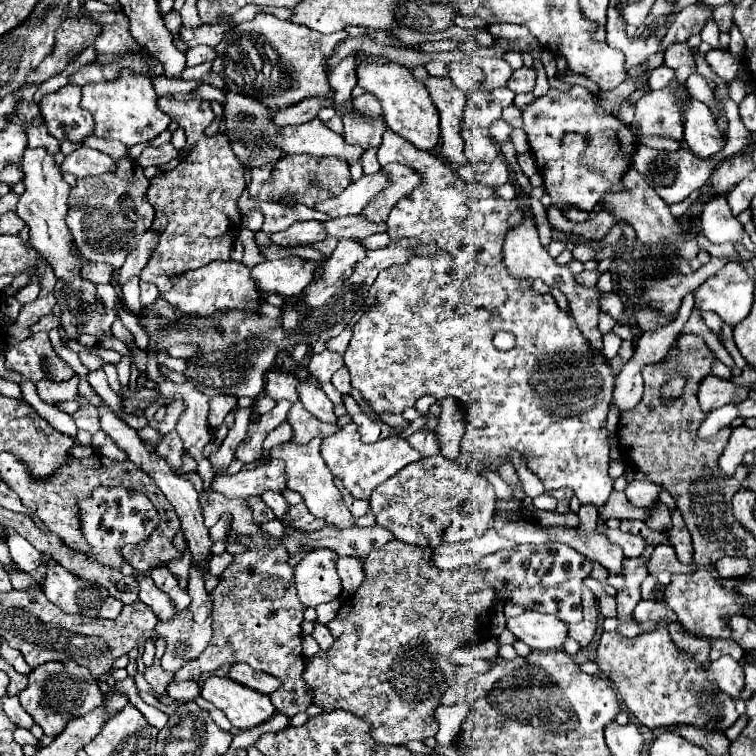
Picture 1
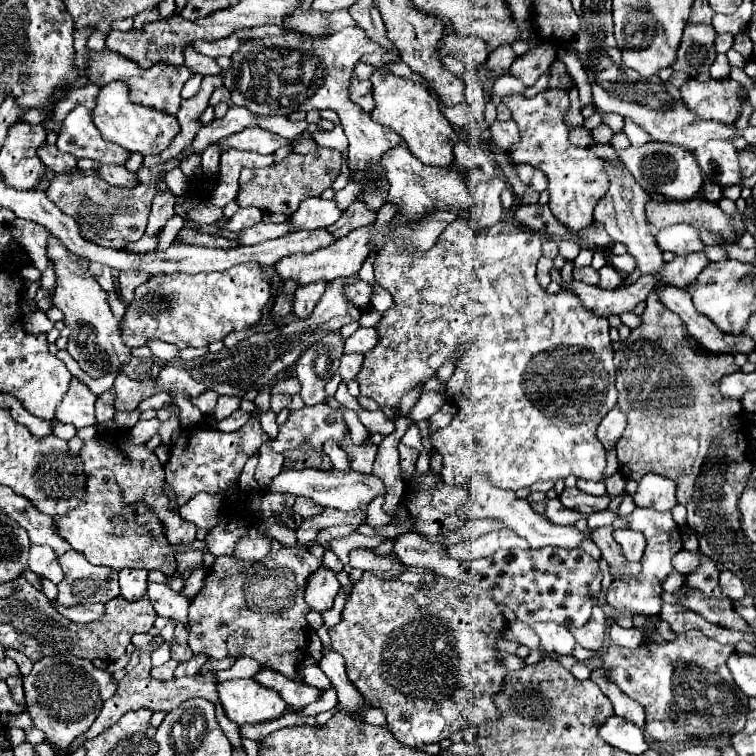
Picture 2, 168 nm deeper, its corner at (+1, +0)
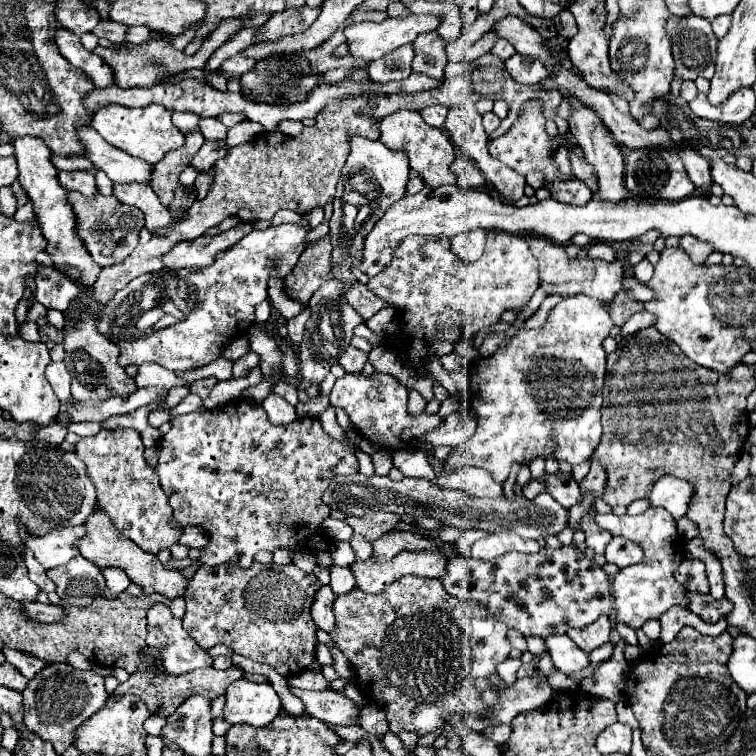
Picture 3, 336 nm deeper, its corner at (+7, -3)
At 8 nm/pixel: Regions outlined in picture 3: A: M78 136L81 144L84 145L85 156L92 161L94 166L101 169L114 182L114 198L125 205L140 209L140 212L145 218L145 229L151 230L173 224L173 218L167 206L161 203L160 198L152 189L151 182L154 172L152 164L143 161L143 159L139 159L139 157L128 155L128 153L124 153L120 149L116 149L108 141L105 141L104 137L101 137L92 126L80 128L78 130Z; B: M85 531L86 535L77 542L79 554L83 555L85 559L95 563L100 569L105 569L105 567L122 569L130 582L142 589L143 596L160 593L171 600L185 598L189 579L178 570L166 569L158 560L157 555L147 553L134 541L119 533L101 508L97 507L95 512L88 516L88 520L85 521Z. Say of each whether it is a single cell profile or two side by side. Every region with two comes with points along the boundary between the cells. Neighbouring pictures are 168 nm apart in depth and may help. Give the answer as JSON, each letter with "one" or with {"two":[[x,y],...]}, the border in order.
{"A":{"two":[[115,184],[138,183],[150,186]]},"B":"one"}

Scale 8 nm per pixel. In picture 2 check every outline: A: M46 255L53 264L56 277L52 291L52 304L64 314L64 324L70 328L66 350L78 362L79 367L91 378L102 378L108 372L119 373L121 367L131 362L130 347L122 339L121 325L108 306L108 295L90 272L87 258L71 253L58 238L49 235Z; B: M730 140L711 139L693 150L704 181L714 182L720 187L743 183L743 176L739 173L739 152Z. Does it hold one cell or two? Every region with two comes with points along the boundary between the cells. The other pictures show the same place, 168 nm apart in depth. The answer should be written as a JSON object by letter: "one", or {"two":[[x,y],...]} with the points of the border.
{"A":"one","B":"one"}

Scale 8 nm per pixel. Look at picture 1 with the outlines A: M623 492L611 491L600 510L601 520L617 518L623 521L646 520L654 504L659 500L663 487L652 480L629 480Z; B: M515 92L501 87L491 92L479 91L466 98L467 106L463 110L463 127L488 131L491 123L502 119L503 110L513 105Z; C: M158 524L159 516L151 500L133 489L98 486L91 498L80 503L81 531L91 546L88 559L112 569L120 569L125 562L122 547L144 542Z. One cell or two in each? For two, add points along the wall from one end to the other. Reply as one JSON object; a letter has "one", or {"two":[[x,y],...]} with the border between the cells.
{"A":{"two":[[624,491],[626,498],[632,504],[639,507],[652,507]]},"B":"one","C":"one"}

